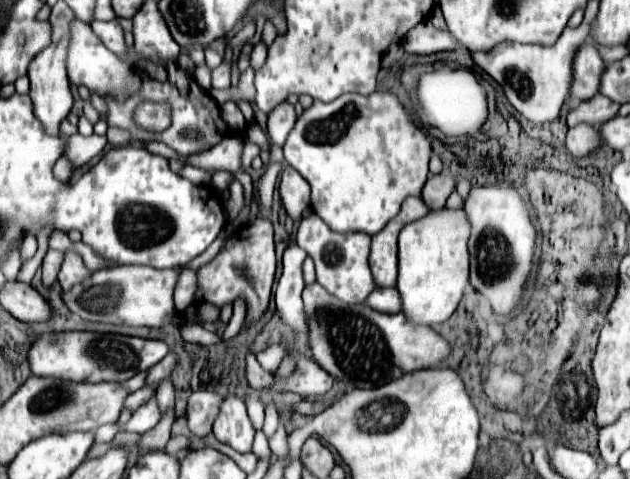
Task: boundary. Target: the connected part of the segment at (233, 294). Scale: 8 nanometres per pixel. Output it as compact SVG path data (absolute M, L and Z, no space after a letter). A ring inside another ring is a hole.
M258 217L248 227L242 227L210 263L198 269L196 303L208 301L222 307L224 303L232 303L236 297L244 297L248 301L248 325L252 325L262 317L264 309L268 307L274 271L276 271L274 229L268 219Z

